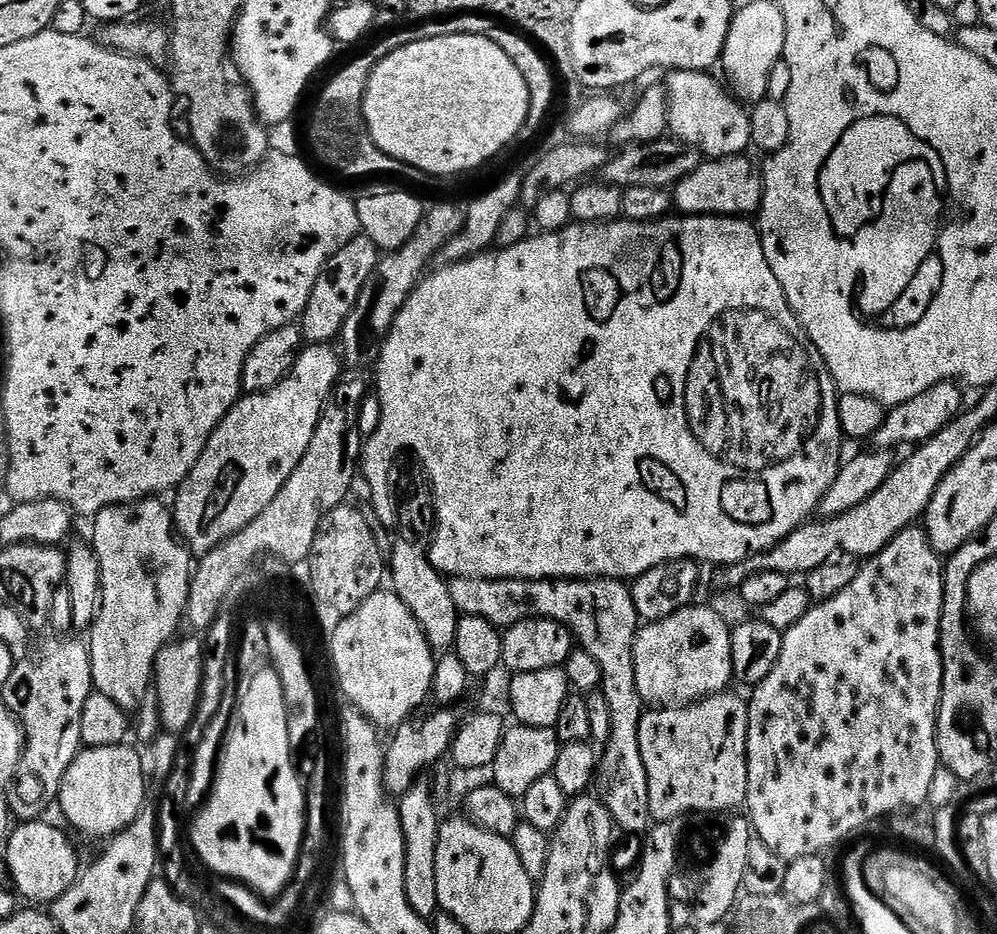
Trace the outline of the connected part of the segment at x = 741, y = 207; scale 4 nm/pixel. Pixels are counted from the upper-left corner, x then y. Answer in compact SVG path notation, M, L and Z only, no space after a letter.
M741 154L705 159L698 170L686 174L671 189L675 211L686 216L751 217L764 197L764 177L758 164L748 158Z

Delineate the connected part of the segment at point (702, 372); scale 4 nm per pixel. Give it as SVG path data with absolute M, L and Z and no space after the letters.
M735 308L733 312L725 312L713 324L707 337L700 341L700 349L696 352L694 362L690 366L690 374L686 378L684 405L688 415L688 425L691 426L692 433L696 435L701 446L731 468L739 468L742 472L761 472L766 468L772 468L775 464L781 464L783 460L789 460L804 445L804 441L812 435L812 429L820 420L820 383L816 377L813 357L809 349L807 347L804 349L788 332L791 331L785 325L778 323L777 320L756 308Z

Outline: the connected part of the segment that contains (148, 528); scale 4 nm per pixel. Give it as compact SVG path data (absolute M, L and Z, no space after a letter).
M149 498L104 508L94 518L93 524L96 525L92 528L92 548L100 567L100 603L90 625L92 637L86 640L92 663L92 687L106 694L110 702L118 702L118 706L129 714L135 713L149 699L154 688L158 654L173 643L175 632L180 624L182 628L188 611L188 587L192 585L194 556L178 539L173 513L162 501Z

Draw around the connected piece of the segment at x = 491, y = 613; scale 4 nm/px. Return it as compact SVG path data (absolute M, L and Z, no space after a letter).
M453 576L448 580L450 598L454 598L454 606L460 616L486 618L486 622L501 630L509 628L523 620L553 620L565 624L572 633L575 643L583 652L591 654L602 666L602 678L599 691L606 694L606 703L610 705L610 738L598 760L598 775L595 787L600 787L598 799L608 807L613 821L620 824L628 832L647 833L652 815L650 814L650 786L646 782L646 762L642 762L642 750L638 746L638 730L640 719L644 717L646 705L638 694L638 686L634 678L634 646L636 634L641 627L640 616L634 610L632 589L623 580L607 578L565 578L562 580L483 580L482 578L466 578Z

